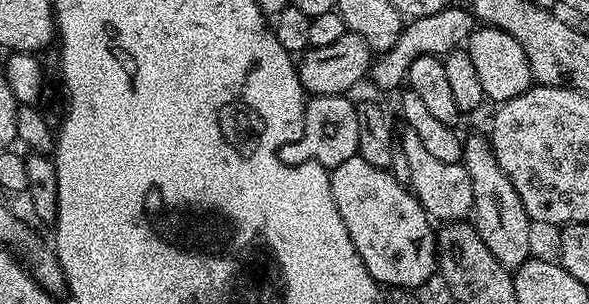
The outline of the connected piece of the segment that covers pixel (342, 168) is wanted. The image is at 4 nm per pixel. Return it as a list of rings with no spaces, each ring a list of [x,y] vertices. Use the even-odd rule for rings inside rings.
[[[359,153],[331,168],[334,205],[342,213],[346,233],[362,257],[370,277],[392,287],[420,287],[438,271],[437,232],[433,220],[407,186],[399,184],[390,170],[370,165]]]

